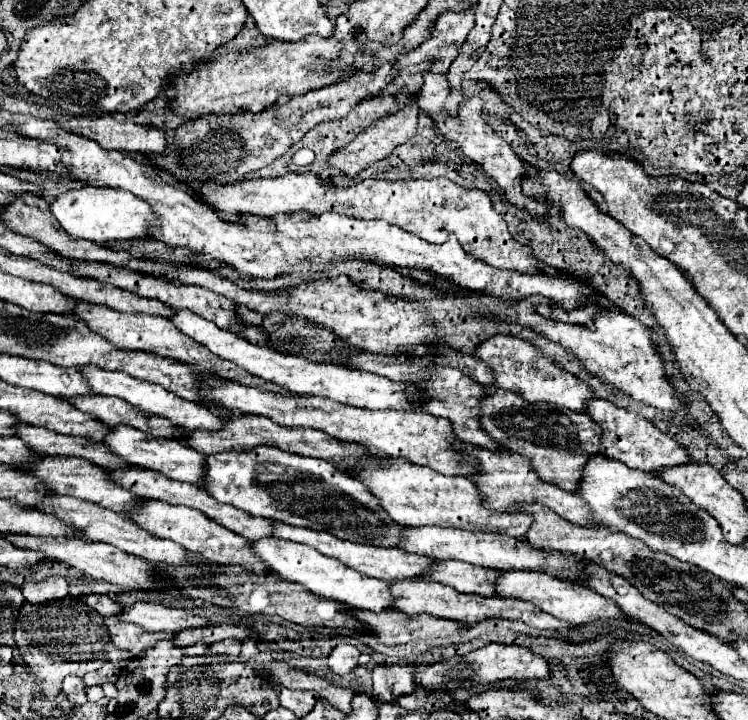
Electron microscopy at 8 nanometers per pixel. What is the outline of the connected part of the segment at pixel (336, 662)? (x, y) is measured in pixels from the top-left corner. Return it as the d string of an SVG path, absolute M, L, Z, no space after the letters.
M340 642L332 654L328 656L328 668L338 674L338 676L344 676L348 672L352 672L356 666L358 666L358 648L354 648L352 644L346 644L346 642Z

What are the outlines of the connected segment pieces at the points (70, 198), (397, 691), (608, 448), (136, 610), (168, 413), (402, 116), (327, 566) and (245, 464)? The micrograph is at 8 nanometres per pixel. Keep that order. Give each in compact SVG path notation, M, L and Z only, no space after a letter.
M84 186L80 190L68 190L50 204L50 210L70 236L92 240L96 244L114 240L148 240L152 238L150 230L154 226L160 226L160 218L148 206L148 202L136 198L134 194L128 194L126 190L114 188Z
M376 666L372 698L378 702L396 702L404 694L412 694L412 678L416 666Z
M592 400L586 408L588 416L596 420L602 428L602 450L606 452L608 458L624 462L628 468L638 468L638 470L660 470L660 468L672 468L672 466L682 466L692 462L688 450L660 432L650 420L646 420L642 414L628 412L624 408L614 406L612 402L606 400Z
M136 602L132 606L126 606L120 614L122 620L134 622L146 630L164 630L164 632L178 632L184 628L204 628L210 626L206 618L200 618L196 614L188 614L184 610L166 608L156 602Z
M84 366L84 368L80 368L80 372L88 380L90 388L96 390L96 394L124 398L132 406L138 406L140 410L150 412L154 416L164 416L164 418L172 420L174 424L178 424L178 426L182 426L186 430L220 430L222 428L222 420L214 412L210 412L210 408L206 408L202 404L188 402L188 400L172 394L170 390L164 390L158 384L132 378L132 376L124 374L124 372L108 372L108 370L102 370L102 368L96 368L96 366Z
M410 102L404 110L400 110L398 114L370 126L366 132L358 134L356 140L352 144L348 144L346 148L342 148L340 152L335 152L329 159L330 166L342 170L344 174L348 174L350 178L356 176L360 170L364 170L366 166L386 158L392 154L392 150L400 144L404 144L406 140L410 140L416 134L416 124L418 124L418 106L416 102Z
M262 538L254 542L254 552L286 582L296 582L306 586L312 594L324 596L338 600L346 604L350 610L372 610L372 612L382 612L382 610L394 610L396 608L396 598L390 592L390 586L382 580L368 578L366 574L360 574L352 570L350 566L344 566L336 558L328 558L320 554L318 550L306 546L306 544L296 544L290 540L282 538Z
M258 446L250 452L220 452L212 454L206 460L206 490L218 500L232 504L252 516L264 516L278 522L288 522L292 526L308 526L310 530L328 530L336 534L340 540L372 544L382 548L398 548L400 546L400 530L384 510L380 510L380 502L360 486L354 478L348 478L340 468L332 466L332 462L306 458L300 454L288 454L274 446Z

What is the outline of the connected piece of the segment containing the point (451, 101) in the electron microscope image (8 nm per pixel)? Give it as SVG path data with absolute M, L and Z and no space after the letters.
M452 88L452 92L447 97L444 103L444 109L452 116L456 116L456 110L458 110L458 104L462 102L462 92L460 92L460 88Z

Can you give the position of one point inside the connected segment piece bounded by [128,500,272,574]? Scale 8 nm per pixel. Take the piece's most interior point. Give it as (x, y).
(181, 524)

